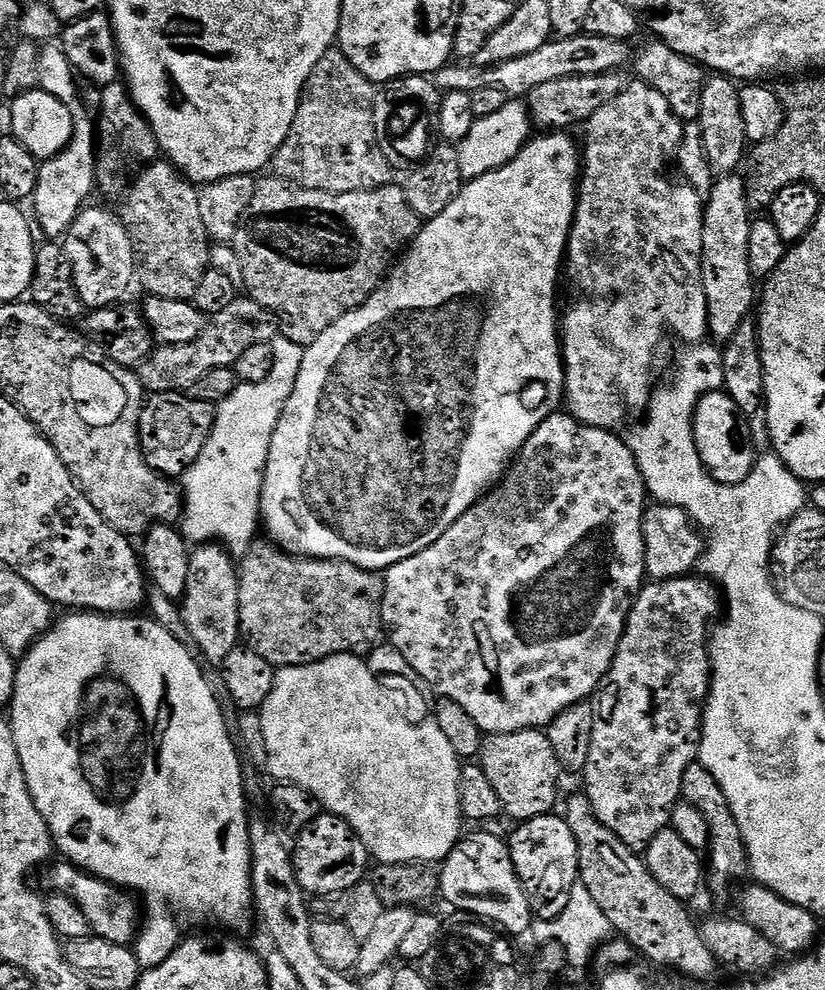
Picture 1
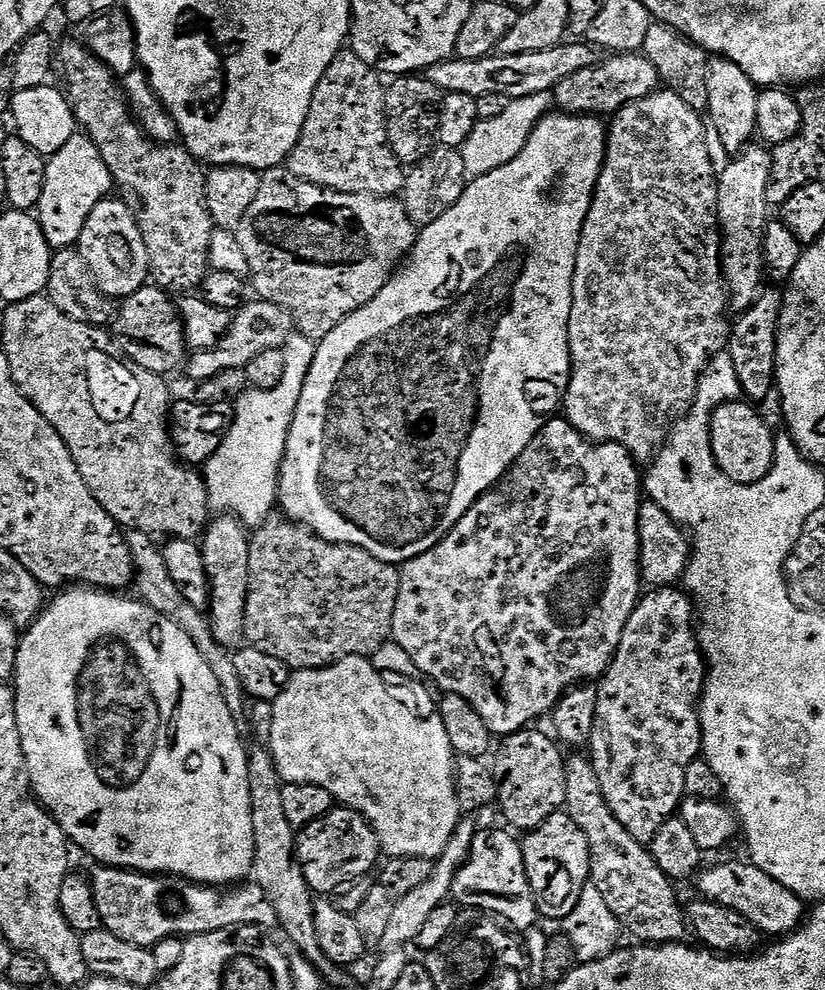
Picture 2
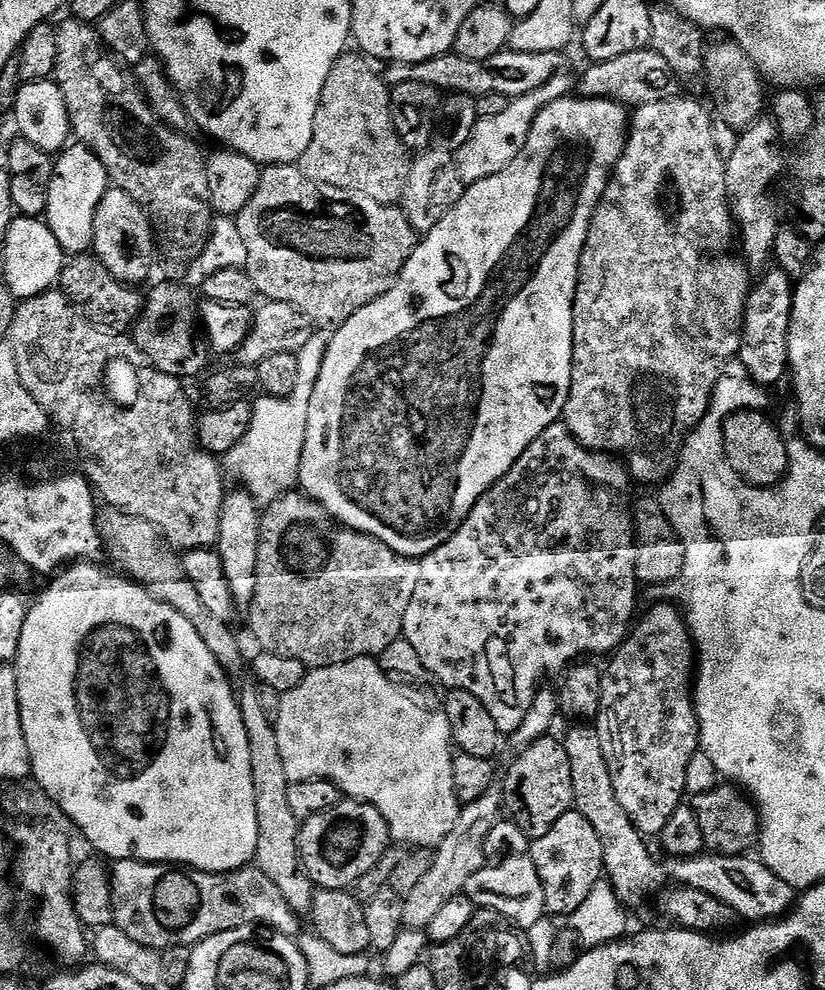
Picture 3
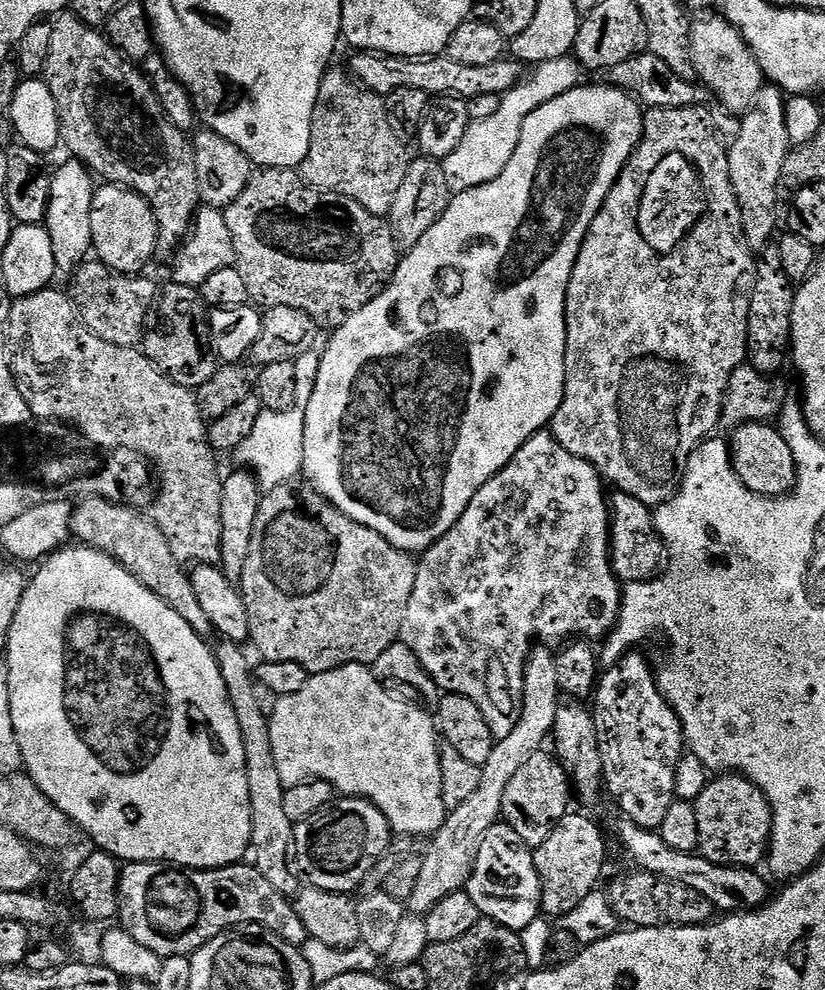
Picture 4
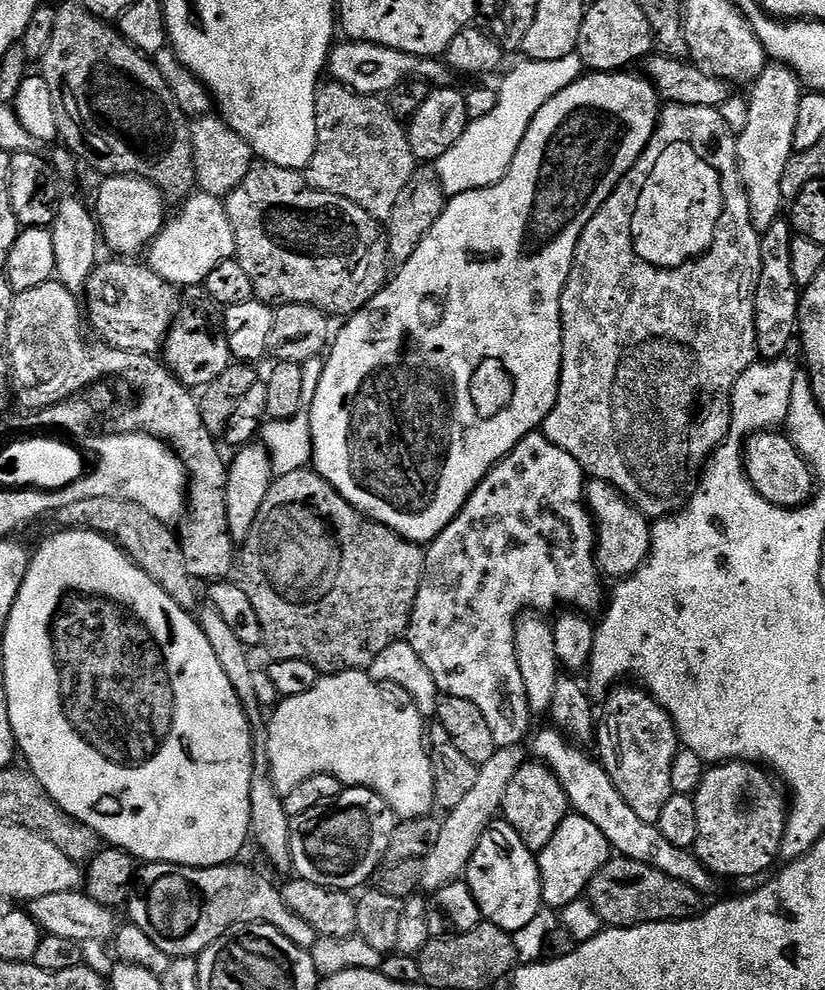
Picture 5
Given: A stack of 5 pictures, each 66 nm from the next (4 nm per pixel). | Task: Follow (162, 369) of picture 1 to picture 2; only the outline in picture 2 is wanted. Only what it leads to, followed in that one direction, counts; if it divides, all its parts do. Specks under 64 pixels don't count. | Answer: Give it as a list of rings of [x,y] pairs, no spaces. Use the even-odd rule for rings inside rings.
[[[249,299],[236,309],[228,325],[228,332],[213,348],[193,351],[187,357],[188,376],[192,382],[199,382],[206,378],[214,378],[214,374],[222,374],[222,370],[245,368],[250,362],[250,358],[256,358],[258,354],[262,354],[262,350],[284,348],[293,335],[292,316],[287,310],[273,304],[271,300]]]

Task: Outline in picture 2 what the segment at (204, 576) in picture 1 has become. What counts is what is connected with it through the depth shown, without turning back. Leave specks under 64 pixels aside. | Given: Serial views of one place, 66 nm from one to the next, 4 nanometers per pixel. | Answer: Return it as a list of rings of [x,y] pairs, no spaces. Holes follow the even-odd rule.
[[[222,514],[216,519],[209,523],[199,541],[210,593],[206,616],[217,643],[223,648],[232,650],[244,640],[244,619],[248,597],[248,575],[250,574],[250,536],[235,516]]]

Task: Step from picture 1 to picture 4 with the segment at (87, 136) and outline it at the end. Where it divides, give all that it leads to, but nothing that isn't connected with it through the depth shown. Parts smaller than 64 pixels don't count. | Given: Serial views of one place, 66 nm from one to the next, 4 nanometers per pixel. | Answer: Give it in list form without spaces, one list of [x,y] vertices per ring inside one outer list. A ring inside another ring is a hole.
[[[68,159],[58,170],[55,169],[51,182],[51,198],[48,203],[44,227],[50,234],[54,246],[54,260],[59,271],[70,272],[78,268],[91,253],[92,247],[92,213],[93,194],[96,182],[83,161]]]

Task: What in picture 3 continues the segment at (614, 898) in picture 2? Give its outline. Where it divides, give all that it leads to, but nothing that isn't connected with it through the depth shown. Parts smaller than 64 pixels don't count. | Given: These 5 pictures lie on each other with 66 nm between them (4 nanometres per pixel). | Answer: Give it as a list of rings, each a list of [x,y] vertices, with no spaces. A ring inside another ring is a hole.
[[[580,724],[562,740],[562,747],[570,768],[570,782],[573,809],[591,824],[603,848],[603,873],[609,878],[617,897],[625,907],[632,909],[640,905],[648,896],[654,877],[662,868],[654,862],[648,852],[645,839],[636,831],[625,812],[613,796],[613,784],[601,750],[601,740],[593,727]]]

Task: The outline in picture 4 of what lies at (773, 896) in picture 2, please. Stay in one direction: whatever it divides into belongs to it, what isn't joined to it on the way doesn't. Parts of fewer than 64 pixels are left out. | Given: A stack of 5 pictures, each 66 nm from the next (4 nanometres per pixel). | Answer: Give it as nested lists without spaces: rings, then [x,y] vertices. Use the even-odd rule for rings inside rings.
[[[624,818],[620,824],[620,840],[626,851],[632,855],[637,869],[653,872],[662,878],[680,880],[682,886],[690,886],[690,890],[698,890],[721,913],[750,912],[764,907],[770,899],[768,884],[759,876],[759,871],[751,868],[731,868],[725,864],[710,862],[705,856],[690,852],[679,852],[666,842],[662,842],[659,831],[639,828],[633,820]]]

